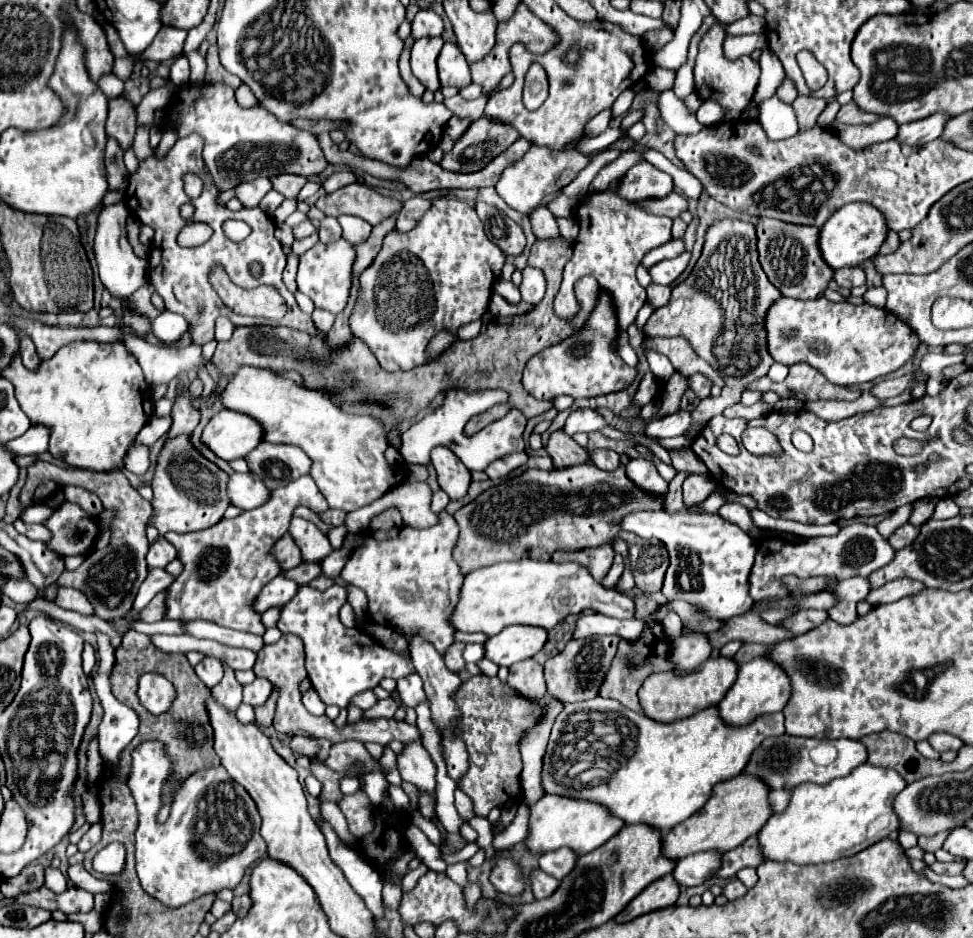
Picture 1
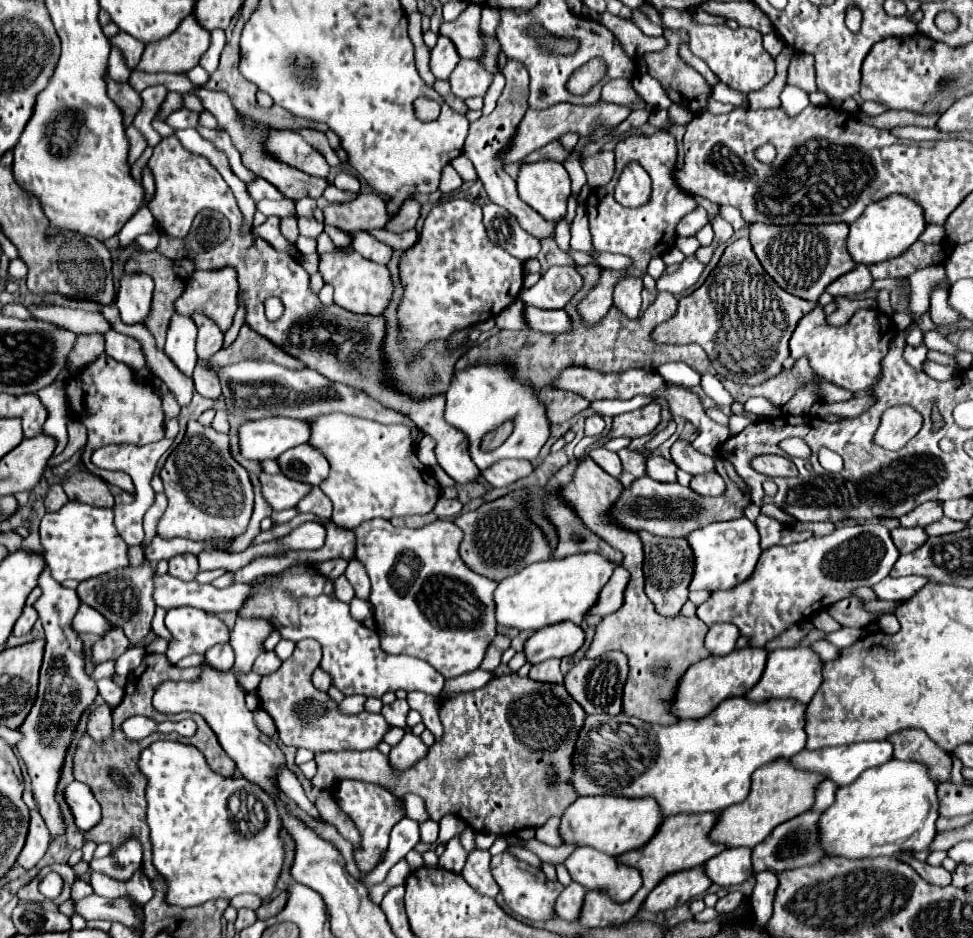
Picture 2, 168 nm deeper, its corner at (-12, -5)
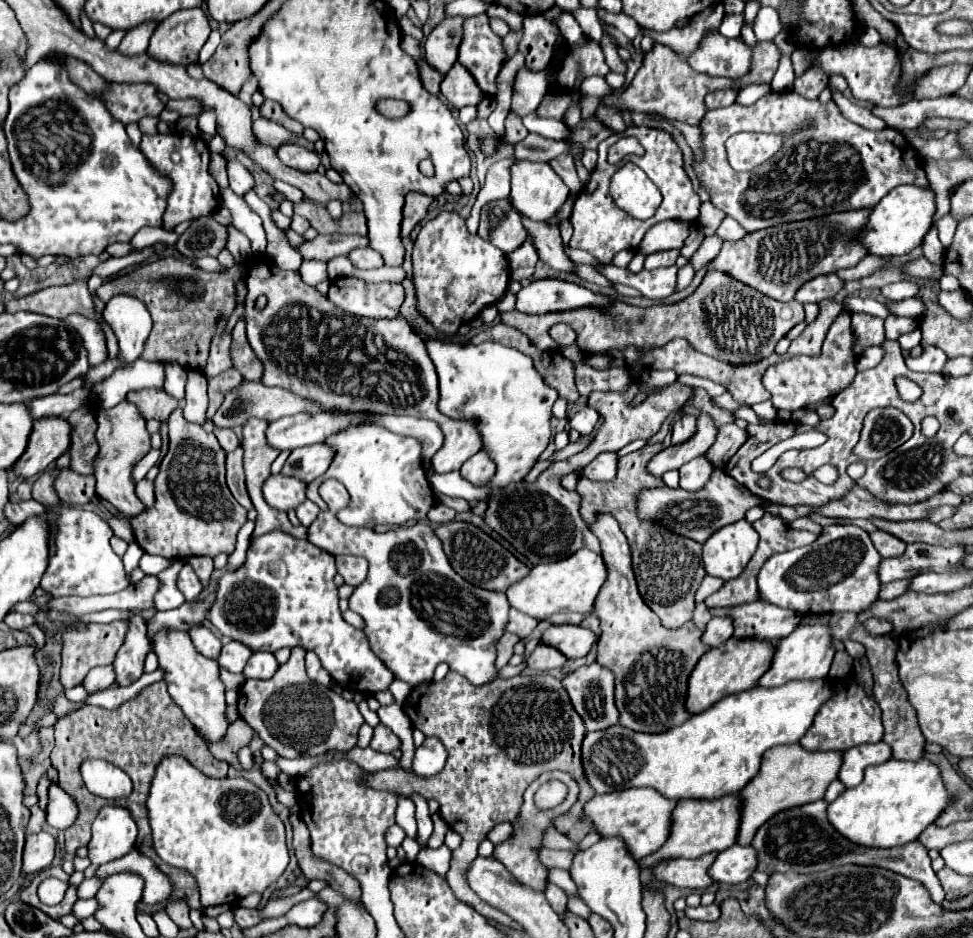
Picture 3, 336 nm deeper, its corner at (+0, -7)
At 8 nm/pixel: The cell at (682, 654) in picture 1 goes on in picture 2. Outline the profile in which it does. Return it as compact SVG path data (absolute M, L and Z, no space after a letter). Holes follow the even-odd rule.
M712 624L706 634L706 648L714 656L724 656L736 648L738 638L740 630L734 624Z

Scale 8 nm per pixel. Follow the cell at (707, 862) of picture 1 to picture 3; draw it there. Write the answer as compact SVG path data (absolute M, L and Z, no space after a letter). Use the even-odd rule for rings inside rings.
M734 844L716 856L714 864L708 868L708 876L714 882L740 884L746 882L754 870L756 870L756 850L752 850L752 846Z

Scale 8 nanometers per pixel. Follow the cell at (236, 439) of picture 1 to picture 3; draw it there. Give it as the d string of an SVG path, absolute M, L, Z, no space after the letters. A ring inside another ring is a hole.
M296 414L270 422L266 428L266 442L274 450L294 450L324 442L328 434L356 424L356 418L332 418L332 414Z

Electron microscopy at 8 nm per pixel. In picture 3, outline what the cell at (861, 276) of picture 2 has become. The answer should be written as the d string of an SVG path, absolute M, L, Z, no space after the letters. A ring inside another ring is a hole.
M830 274L824 278L814 278L812 282L808 282L808 286L802 286L800 294L796 294L796 300L802 304L820 302L826 298L834 298L842 288L844 288L844 280L838 278L836 274Z

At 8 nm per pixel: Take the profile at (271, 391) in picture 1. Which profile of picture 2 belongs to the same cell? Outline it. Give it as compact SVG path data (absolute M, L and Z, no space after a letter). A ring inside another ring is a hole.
M340 412L318 416L310 424L310 444L320 448L330 462L332 478L326 478L320 490L332 500L332 520L336 526L350 530L372 518L422 516L434 510L442 488L432 470L416 458L416 444L406 426L384 426Z

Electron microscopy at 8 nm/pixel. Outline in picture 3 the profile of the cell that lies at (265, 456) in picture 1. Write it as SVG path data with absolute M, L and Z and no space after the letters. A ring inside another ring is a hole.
M312 444L292 450L280 474L294 476L310 484L314 478L324 474L324 470L328 470L330 462L332 462L332 448L328 448L326 444Z

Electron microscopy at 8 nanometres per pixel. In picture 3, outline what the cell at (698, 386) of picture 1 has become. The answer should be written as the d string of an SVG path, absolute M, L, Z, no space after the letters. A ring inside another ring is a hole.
M724 424L718 426L718 434L714 444L706 450L706 456L712 460L716 468L724 468L724 464L730 460L730 456L736 454L740 444L746 442L746 430L738 428L736 424Z

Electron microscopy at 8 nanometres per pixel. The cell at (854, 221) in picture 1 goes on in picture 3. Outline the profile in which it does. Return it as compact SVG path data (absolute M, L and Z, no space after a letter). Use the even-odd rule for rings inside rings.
M898 186L890 190L872 208L868 222L864 226L864 234L860 234L860 242L868 250L868 254L874 254L874 256L882 256L882 258L904 256L916 246L920 246L924 234L930 228L934 210L936 210L936 202L930 190L920 190L916 186Z

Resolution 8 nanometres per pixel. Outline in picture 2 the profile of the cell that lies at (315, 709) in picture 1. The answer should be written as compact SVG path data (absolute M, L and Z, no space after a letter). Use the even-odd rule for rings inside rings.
M320 666L316 668L316 672L314 672L314 676L312 676L312 682L314 682L314 686L316 686L318 690L324 690L324 692L332 686L332 678L330 678L328 672L324 672Z

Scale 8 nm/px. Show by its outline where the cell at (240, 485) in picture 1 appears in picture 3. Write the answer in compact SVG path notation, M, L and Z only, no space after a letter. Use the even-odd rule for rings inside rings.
M282 474L270 476L264 486L264 500L276 508L276 510L294 510L298 504L302 504L306 500L306 484L300 482L298 478L288 478Z

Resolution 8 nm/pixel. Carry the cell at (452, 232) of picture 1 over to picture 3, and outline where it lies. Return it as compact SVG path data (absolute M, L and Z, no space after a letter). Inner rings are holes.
M454 210L438 212L436 218L420 228L414 240L412 268L416 310L444 336L454 336L462 324L474 320L486 306L496 304L510 282L506 254L472 234L466 228L466 220Z

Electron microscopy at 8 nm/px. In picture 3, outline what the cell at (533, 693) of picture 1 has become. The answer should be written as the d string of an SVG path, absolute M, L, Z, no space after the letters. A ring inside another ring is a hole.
M538 644L536 650L528 658L528 668L544 672L544 670L560 668L564 662L566 662L566 658L558 650L554 650L550 646L544 646L544 644Z

